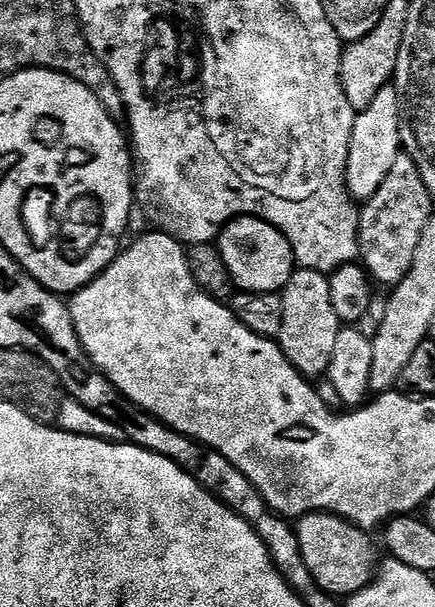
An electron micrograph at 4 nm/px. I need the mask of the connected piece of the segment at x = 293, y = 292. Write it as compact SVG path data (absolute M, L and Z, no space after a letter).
M295 269L280 294L284 305L284 321L280 324L277 345L298 372L311 381L321 380L329 369L340 328L329 296L329 278L320 271Z

